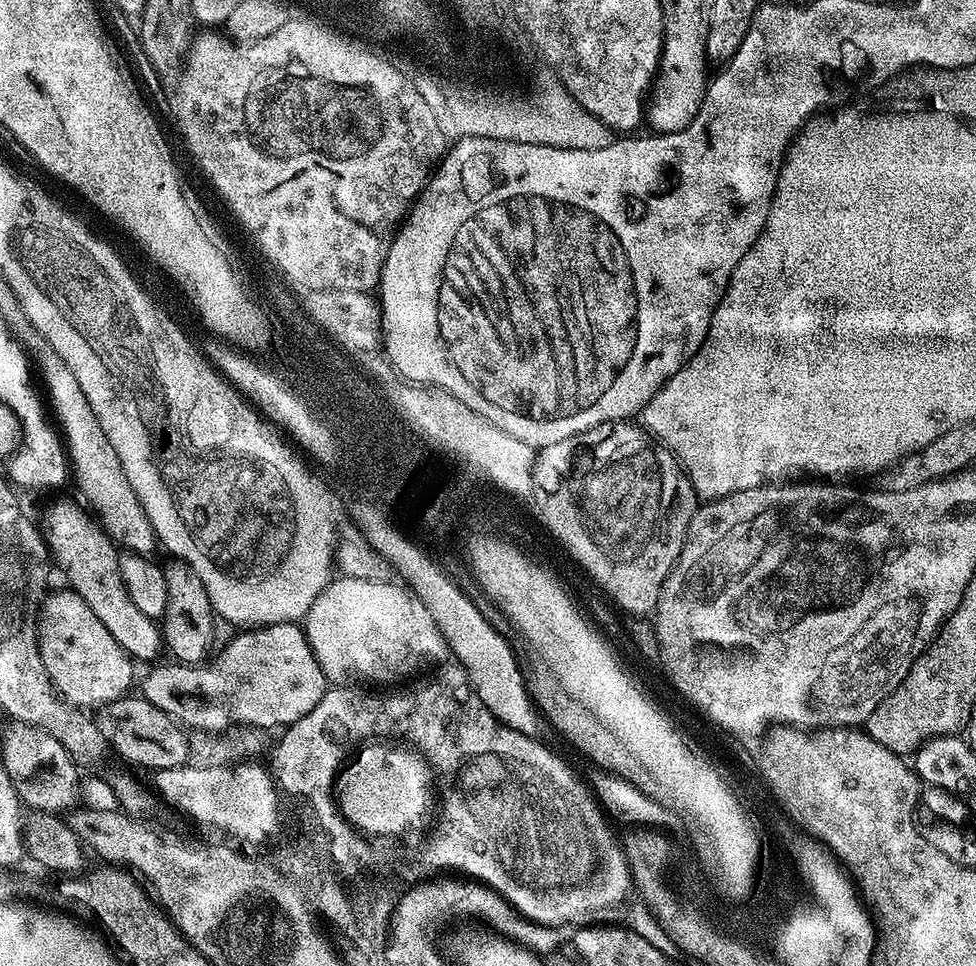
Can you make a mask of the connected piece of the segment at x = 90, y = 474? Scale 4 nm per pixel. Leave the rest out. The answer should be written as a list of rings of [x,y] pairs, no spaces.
[[[44,350],[40,360],[48,371],[47,399],[51,409],[53,406],[56,410],[54,418],[66,443],[70,472],[74,480],[76,476],[76,484],[80,487],[81,494],[96,507],[103,531],[107,532],[125,553],[143,558],[151,557],[151,552],[158,548],[154,526],[150,526],[150,518],[146,518],[146,510],[142,510],[122,470],[122,462],[118,462],[118,454],[114,454],[114,446],[110,446],[110,438],[102,434],[102,426],[98,426],[98,418],[94,410],[90,410],[90,402],[86,402],[86,394],[82,394],[78,386],[78,378],[74,378],[70,366],[62,362],[57,352]]]

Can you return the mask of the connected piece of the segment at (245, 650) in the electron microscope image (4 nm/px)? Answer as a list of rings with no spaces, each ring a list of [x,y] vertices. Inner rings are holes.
[[[293,621],[259,625],[236,635],[218,652],[222,660],[218,670],[224,676],[234,676],[234,680],[240,680],[240,694],[248,696],[248,716],[264,724],[281,722],[286,728],[321,701],[326,692],[326,676],[318,666],[301,625]]]

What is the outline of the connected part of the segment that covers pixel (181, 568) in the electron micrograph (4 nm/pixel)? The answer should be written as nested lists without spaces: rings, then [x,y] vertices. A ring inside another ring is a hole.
[[[173,559],[171,563],[172,565],[163,569],[168,597],[162,621],[162,644],[175,663],[201,665],[213,651],[212,639],[216,636],[218,617],[212,611],[212,603],[202,586],[202,578],[198,578],[198,574],[194,574],[192,567],[183,560]]]

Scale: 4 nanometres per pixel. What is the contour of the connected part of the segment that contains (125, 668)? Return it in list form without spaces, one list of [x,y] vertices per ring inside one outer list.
[[[71,590],[63,591],[53,591],[40,609],[42,666],[56,695],[65,704],[80,710],[100,710],[129,695],[134,664],[80,595]]]

